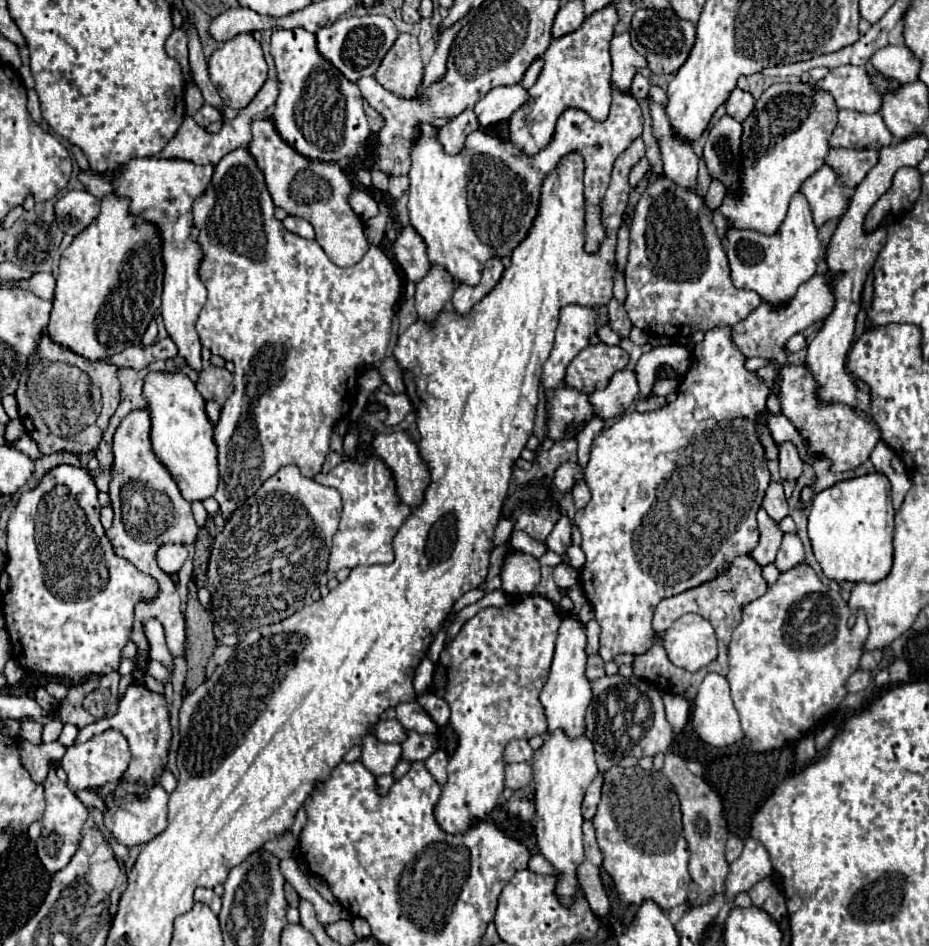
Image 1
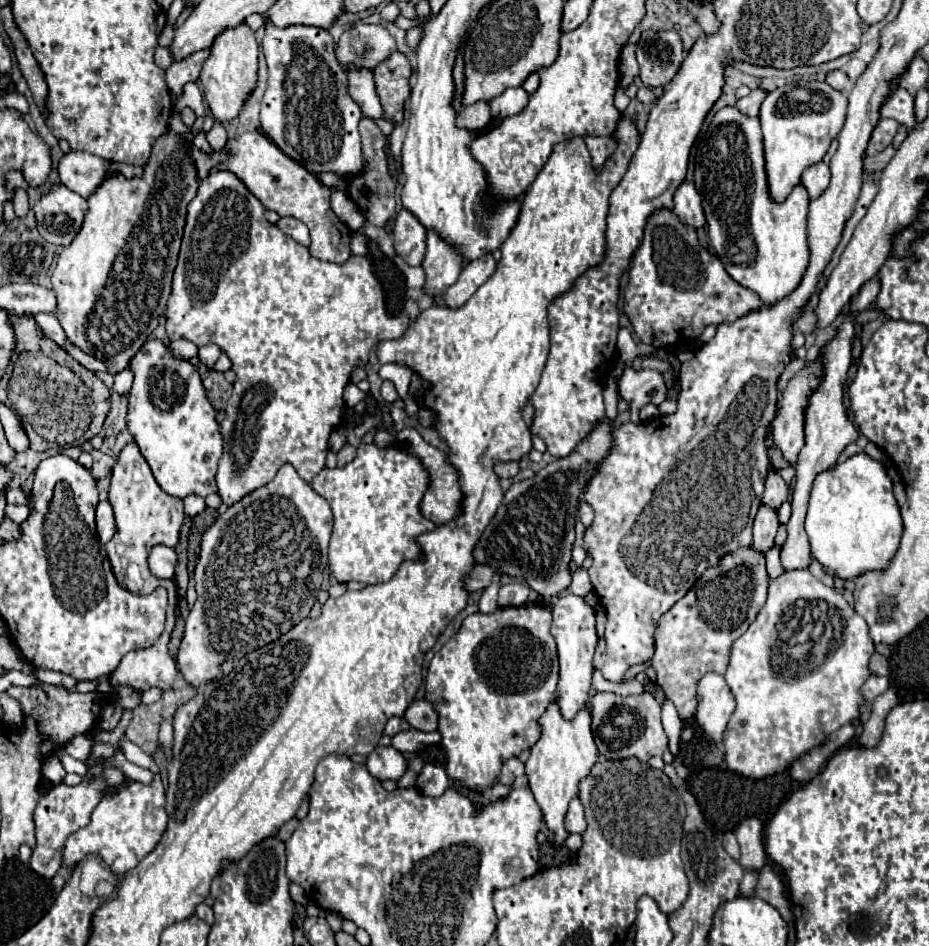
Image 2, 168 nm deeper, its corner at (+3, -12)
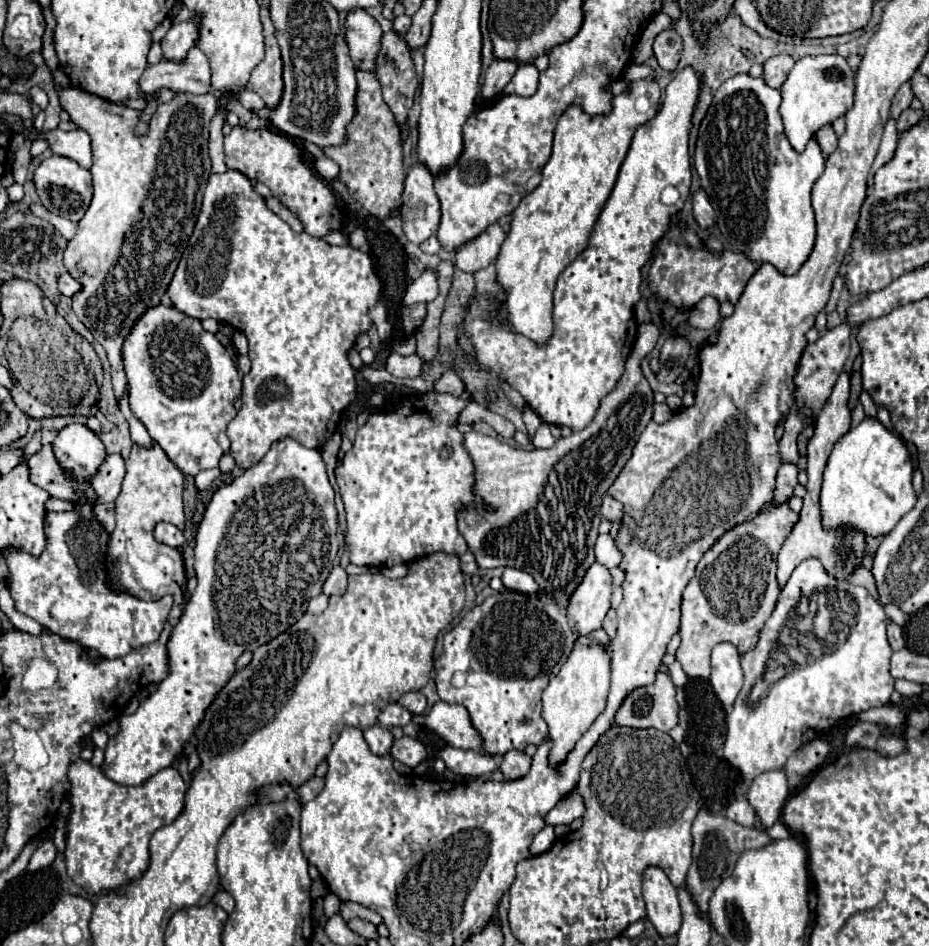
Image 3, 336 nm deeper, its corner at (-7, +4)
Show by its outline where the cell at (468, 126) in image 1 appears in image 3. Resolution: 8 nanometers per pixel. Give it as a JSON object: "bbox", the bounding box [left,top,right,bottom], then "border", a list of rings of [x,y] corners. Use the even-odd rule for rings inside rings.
{"bbox":[482,60,518,100],"border":[[[494,60],[484,76],[484,84],[482,84],[482,96],[486,100],[492,100],[494,96],[498,96],[504,86],[512,80],[514,72],[518,70],[518,64],[512,60]]]}

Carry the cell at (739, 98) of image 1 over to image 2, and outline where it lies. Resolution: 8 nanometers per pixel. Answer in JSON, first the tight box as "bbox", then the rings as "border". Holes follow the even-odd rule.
{"bbox":[736,88,766,116],"border":[[[756,88],[756,90],[752,90],[746,98],[740,98],[738,102],[736,102],[736,106],[740,108],[740,112],[744,112],[744,114],[748,114],[748,116],[758,116],[758,110],[760,110],[760,104],[762,104],[762,100],[766,98],[766,90],[764,88]]]}

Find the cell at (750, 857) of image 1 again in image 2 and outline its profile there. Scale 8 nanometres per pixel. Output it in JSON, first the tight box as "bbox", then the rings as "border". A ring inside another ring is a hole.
{"bbox":[736,816,766,870],"border":[[[750,816],[742,820],[736,828],[736,838],[742,850],[740,864],[746,868],[760,870],[766,862],[766,850],[764,850],[764,838],[762,838],[762,820],[758,816]]]}

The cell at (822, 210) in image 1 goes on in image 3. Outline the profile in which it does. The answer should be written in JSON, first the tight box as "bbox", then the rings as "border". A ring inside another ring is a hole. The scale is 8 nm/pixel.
{"bbox":[816,126,838,158],"border":[[[824,126],[824,128],[816,134],[816,142],[818,142],[818,146],[822,148],[824,158],[830,156],[830,154],[834,154],[834,148],[838,148],[838,144],[836,144],[838,138],[836,138],[832,126]]]}

